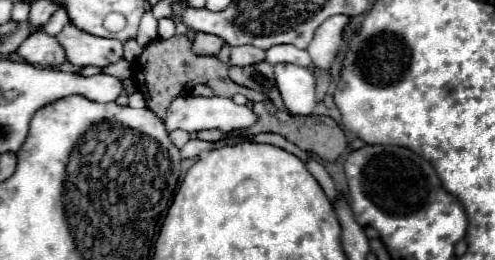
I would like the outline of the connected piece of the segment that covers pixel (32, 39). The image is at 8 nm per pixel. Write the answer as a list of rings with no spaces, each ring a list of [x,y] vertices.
[[[36,32],[32,36],[28,36],[20,48],[16,50],[18,56],[22,56],[28,64],[34,64],[34,66],[52,66],[52,68],[58,68],[62,64],[66,64],[66,54],[64,54],[64,48],[60,46],[60,42],[46,34],[46,32]]]

